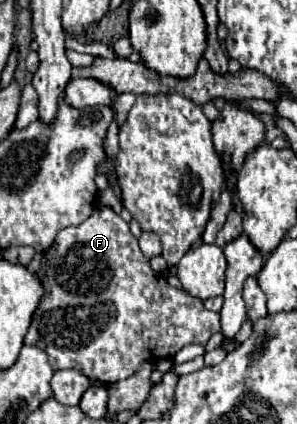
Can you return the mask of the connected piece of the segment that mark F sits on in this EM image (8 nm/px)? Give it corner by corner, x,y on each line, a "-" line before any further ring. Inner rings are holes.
105,205
97,207
81,225
65,227
57,233
55,245
45,253
45,261
37,275
43,283
43,297
33,313
25,343
43,349
49,355
53,371
75,369
87,377
115,383
131,377
145,361
171,359
179,349
191,343
207,345
211,335
221,329
219,313
205,309
201,299
171,287
165,275
151,269
129,225

